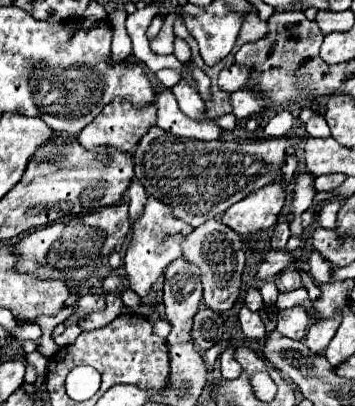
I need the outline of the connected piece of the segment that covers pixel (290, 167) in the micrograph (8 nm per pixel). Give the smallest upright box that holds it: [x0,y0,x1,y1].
[281,155,298,182]

